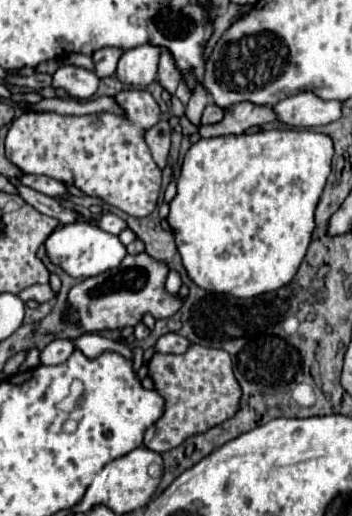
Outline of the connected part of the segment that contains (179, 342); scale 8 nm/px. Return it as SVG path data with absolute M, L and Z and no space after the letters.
M166 333L166 335L162 335L162 337L156 341L154 349L156 349L158 353L184 353L188 345L190 345L188 339L184 339L182 335Z

